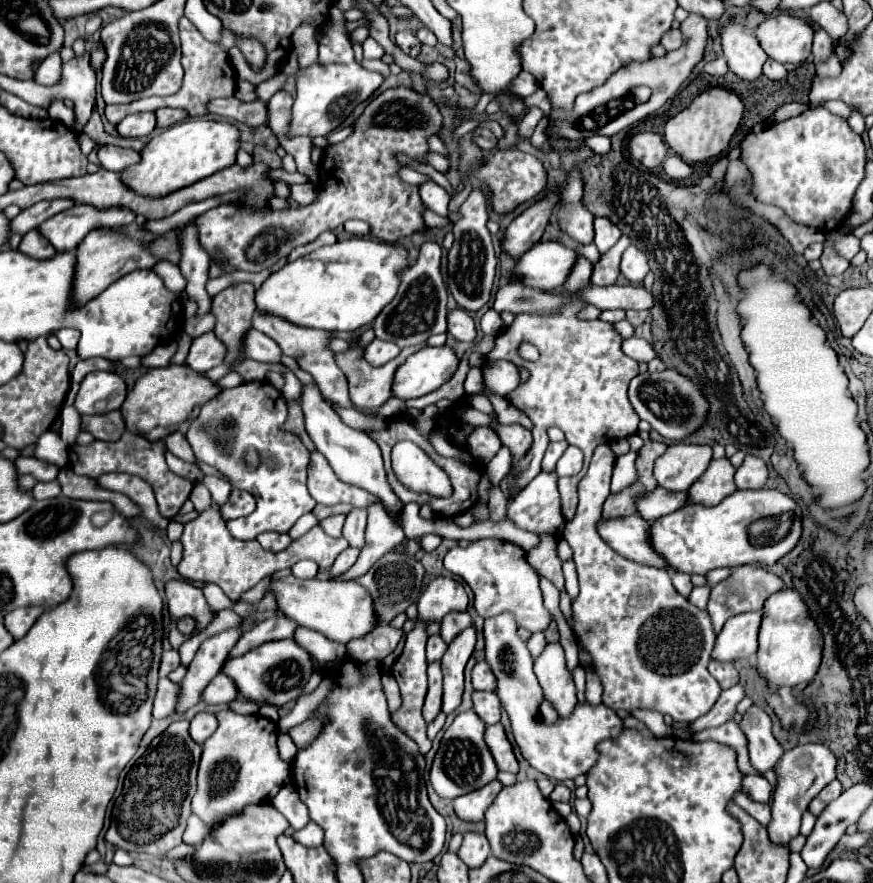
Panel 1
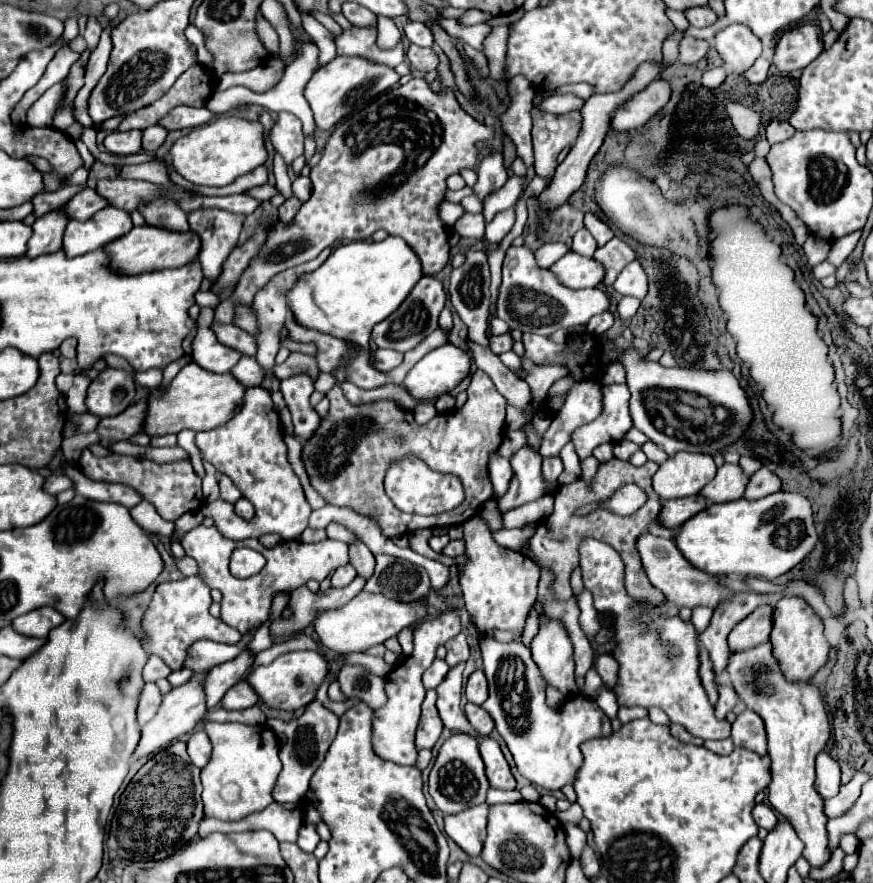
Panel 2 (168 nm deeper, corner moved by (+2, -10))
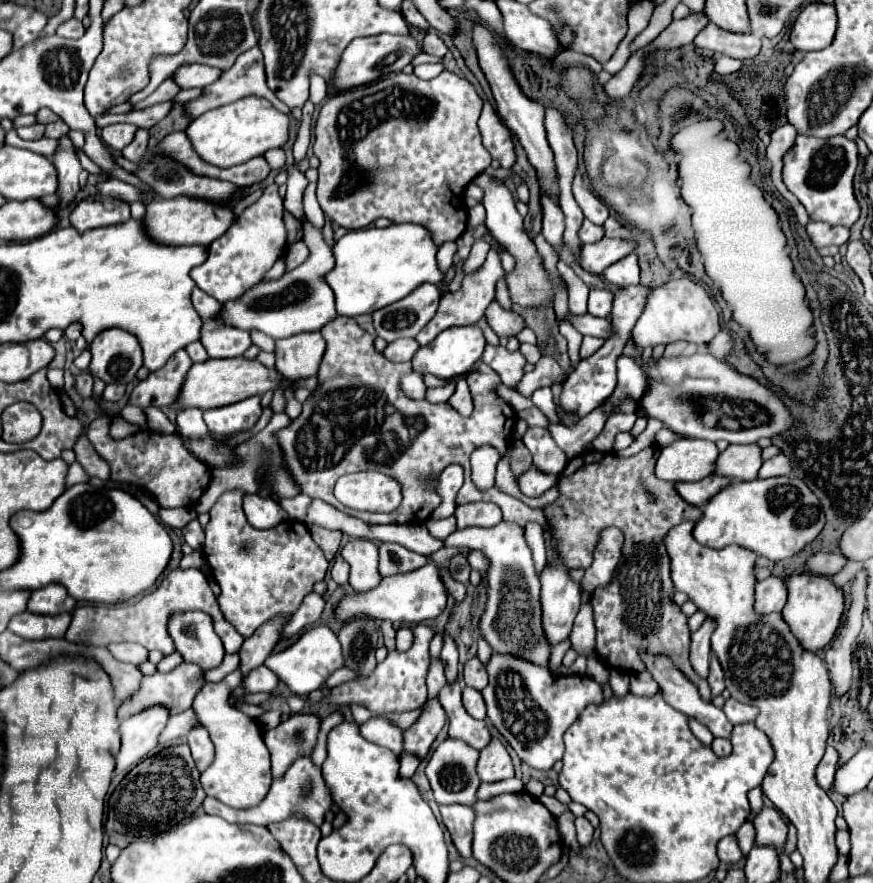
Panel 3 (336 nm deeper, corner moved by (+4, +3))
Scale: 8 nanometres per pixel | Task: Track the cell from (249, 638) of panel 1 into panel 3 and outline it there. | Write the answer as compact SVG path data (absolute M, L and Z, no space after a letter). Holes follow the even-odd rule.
M182 662L172 672L156 672L154 676L144 676L140 690L132 696L132 702L118 708L118 718L136 714L152 704L162 704L170 714L178 714L192 706L198 688L204 684L204 670L194 664Z

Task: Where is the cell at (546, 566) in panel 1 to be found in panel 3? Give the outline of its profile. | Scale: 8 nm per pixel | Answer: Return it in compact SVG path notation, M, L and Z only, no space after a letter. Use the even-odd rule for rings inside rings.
M649 446L630 458L596 450L582 452L558 474L558 498L544 508L544 516L554 532L566 568L588 568L592 564L596 534L602 528L618 526L624 532L624 556L610 586L600 588L600 612L594 612L596 654L608 666L626 672L644 670L638 656L640 650L666 654L698 686L700 696L710 700L706 678L698 678L690 666L688 618L672 602L670 558L662 546L662 538L670 528L686 520L696 522L702 510L686 504L672 482L662 482L654 476L658 450L658 446Z

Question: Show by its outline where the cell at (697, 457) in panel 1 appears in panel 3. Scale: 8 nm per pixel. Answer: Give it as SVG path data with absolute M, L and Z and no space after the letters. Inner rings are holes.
M678 438L660 450L656 476L668 482L696 482L712 474L718 448L710 440Z

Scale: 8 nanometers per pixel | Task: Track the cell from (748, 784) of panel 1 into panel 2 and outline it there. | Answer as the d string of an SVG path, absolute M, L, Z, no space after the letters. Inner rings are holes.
M758 803L758 805L754 807L754 811L752 811L752 815L754 815L754 819L756 819L756 823L758 823L760 827L764 827L766 831L772 831L772 829L776 827L776 823L778 823L778 819L776 819L776 815L774 815L774 811L772 811L770 807L766 807L764 803Z

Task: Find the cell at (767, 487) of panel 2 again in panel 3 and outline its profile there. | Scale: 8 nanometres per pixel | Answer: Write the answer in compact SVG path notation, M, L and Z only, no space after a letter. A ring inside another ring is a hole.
M778 454L770 460L764 460L758 478L770 478L770 476L788 476L790 474L790 462L784 454Z

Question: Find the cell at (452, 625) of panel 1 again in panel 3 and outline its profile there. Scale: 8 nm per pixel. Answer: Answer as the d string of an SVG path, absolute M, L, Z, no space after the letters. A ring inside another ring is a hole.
M444 632L444 648L442 648L440 660L444 664L448 682L454 682L458 678L458 646L448 632Z

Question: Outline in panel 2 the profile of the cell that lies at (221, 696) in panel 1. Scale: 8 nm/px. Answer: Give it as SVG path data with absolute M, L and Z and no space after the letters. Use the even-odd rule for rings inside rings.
M246 681L236 683L222 699L222 707L224 709L248 709L252 705L256 705L260 701L258 693L252 691L252 685L248 685Z

